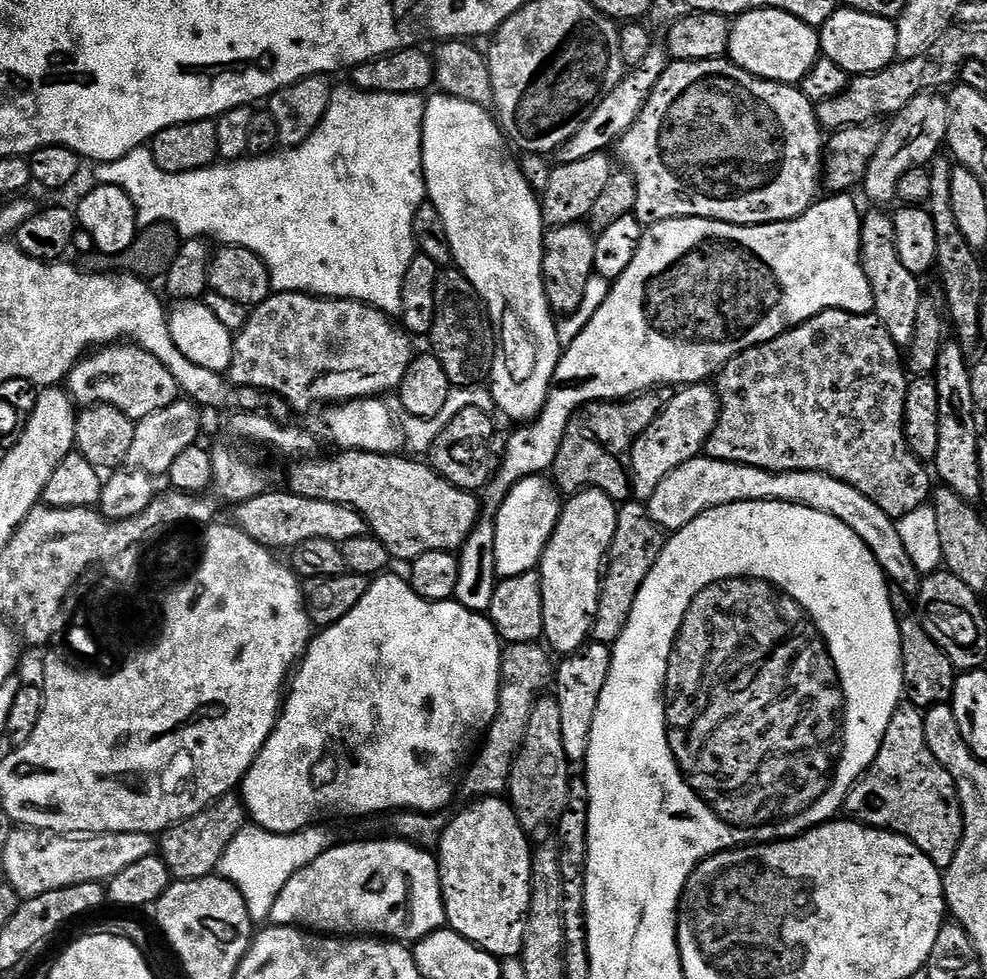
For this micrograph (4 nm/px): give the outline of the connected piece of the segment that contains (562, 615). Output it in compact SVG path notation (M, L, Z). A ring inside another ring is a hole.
M584 488L563 501L554 534L538 565L542 582L543 639L548 640L547 647L553 653L577 652L583 644L589 643L592 623L598 614L600 582L614 538L617 511L617 501L597 488Z

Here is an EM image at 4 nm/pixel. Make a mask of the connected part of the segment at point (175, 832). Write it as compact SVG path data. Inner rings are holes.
M239 795L220 796L216 803L203 812L185 820L179 820L173 828L167 828L158 840L158 854L164 859L173 881L197 880L213 875L220 867L226 846L234 842L237 834L246 827L248 809Z

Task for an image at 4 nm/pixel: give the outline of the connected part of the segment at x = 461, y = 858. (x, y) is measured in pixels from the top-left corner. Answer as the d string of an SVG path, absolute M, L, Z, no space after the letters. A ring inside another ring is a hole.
M486 796L471 801L469 808L464 808L453 820L449 819L444 825L444 832L440 836L438 845L438 863L440 865L440 885L442 886L442 898L444 899L444 919L447 927L452 931L462 934L471 944L477 944L482 950L486 950L491 956L497 958L516 958L524 949L524 931L528 921L530 910L530 874L532 873L533 845L528 845L529 833L524 831L523 826L518 822L516 812L507 799L500 796Z

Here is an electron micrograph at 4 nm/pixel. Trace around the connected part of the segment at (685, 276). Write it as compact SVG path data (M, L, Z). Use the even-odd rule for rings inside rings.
M828 194L817 199L816 203L804 211L798 218L787 220L786 222L774 222L773 224L727 224L721 220L707 220L706 218L682 218L681 220L663 220L661 224L653 224L644 233L638 246L638 254L634 254L634 262L618 279L611 281L608 289L606 302L598 306L598 314L590 318L590 322L580 331L578 338L570 342L563 349L560 361L556 367L556 373L552 379L552 385L548 391L548 397L544 403L544 408L535 420L525 423L523 426L511 433L509 445L506 446L504 459L500 468L494 472L482 492L482 511L480 513L480 523L475 530L466 538L466 542L458 549L460 561L458 562L458 586L454 597L457 604L466 606L472 612L481 614L487 613L490 602L494 598L494 590L498 583L496 574L496 563L494 562L494 534L496 533L496 521L494 519L496 511L502 506L502 502L508 497L508 492L519 481L525 480L527 476L539 476L547 473L552 467L554 458L558 454L558 446L564 437L566 426L570 418L584 404L592 404L596 400L626 400L629 396L637 396L640 392L647 392L650 388L661 386L687 386L707 381L715 377L720 369L728 361L733 360L738 354L746 350L756 348L760 344L770 342L778 338L783 332L789 332L792 328L804 324L810 318L818 314L837 308L839 312L853 312L859 316L867 316L874 309L874 294L866 274L862 270L860 261L860 221L862 219L862 208L859 208L848 194Z

